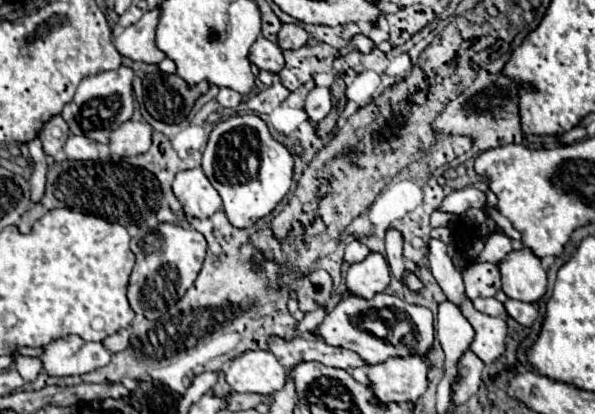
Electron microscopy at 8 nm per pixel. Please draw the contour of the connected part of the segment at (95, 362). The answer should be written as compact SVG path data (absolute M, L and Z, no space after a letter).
M66 336L44 346L40 360L50 376L80 376L110 364L110 350L102 342L86 342L78 336Z

